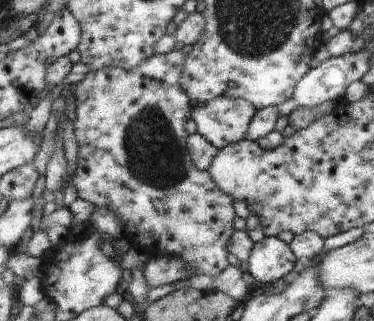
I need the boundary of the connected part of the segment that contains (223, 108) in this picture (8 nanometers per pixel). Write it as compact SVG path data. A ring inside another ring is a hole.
M223 96L204 105L194 105L191 114L198 132L221 150L247 139L258 112L249 100Z

